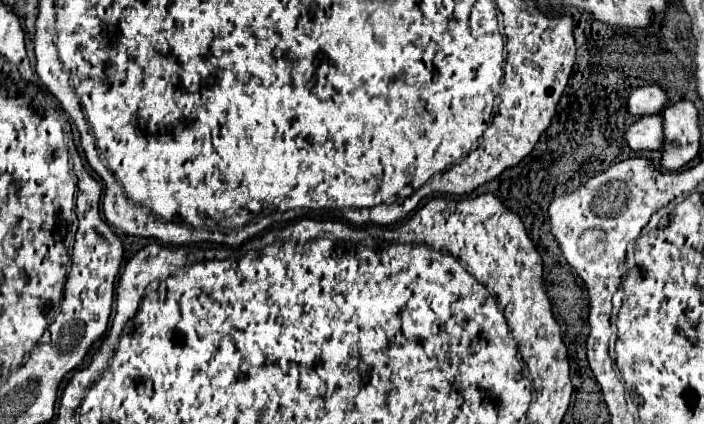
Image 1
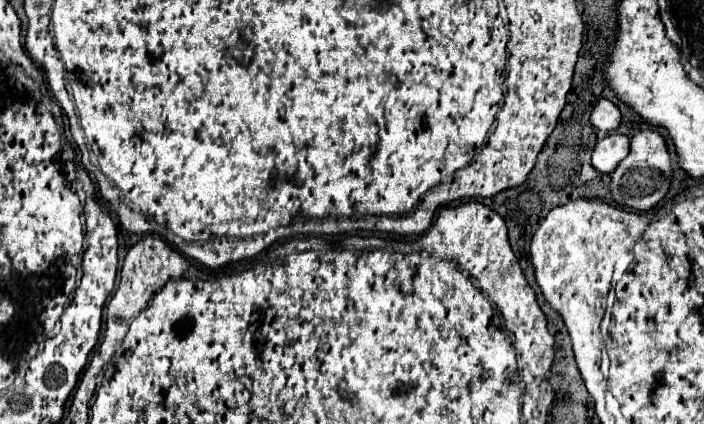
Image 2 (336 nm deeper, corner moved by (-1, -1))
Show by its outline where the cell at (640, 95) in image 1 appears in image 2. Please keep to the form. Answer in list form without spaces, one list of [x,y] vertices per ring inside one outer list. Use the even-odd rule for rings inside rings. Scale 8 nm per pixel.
[[[601,98],[601,100],[595,104],[595,108],[593,108],[591,124],[593,124],[597,130],[613,132],[613,130],[617,130],[619,124],[621,124],[621,110],[619,110],[617,104],[613,104],[611,100]]]

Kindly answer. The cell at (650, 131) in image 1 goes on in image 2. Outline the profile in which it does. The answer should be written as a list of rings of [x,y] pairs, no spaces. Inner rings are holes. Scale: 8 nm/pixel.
[[[617,132],[607,134],[603,140],[595,144],[593,166],[601,172],[611,174],[627,154],[629,154],[629,138]]]

